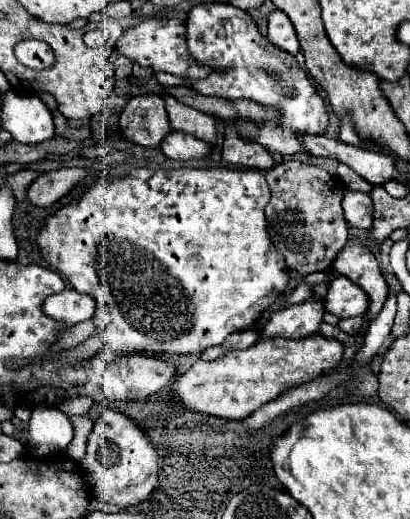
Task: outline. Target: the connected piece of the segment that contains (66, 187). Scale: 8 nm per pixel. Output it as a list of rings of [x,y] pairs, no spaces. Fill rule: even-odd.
[[[59,168],[47,174],[41,174],[27,190],[27,198],[31,204],[49,208],[67,196],[79,182],[87,178],[85,168]]]

